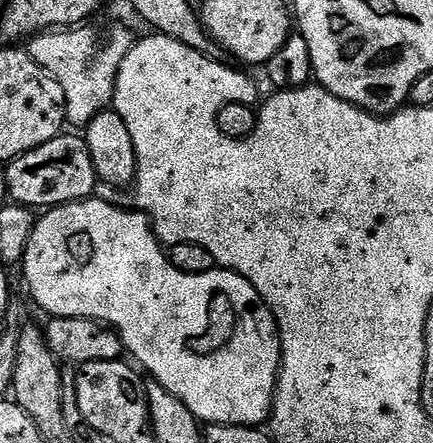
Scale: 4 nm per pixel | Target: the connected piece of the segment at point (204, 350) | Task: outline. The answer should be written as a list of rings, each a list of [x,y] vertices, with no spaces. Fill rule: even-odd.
[[[90,197],[79,200],[77,203],[63,204],[58,207],[50,207],[45,215],[33,224],[33,232],[27,241],[23,266],[25,265],[25,283],[29,286],[29,295],[46,311],[49,317],[83,317],[95,319],[98,323],[104,323],[106,327],[116,331],[121,338],[124,350],[129,351],[138,359],[146,372],[153,374],[152,378],[161,386],[166,387],[202,424],[218,423],[228,427],[261,427],[270,418],[273,409],[273,398],[277,392],[277,374],[281,371],[281,335],[277,331],[277,322],[271,313],[271,309],[265,304],[261,294],[253,288],[243,277],[239,277],[234,271],[222,271],[214,269],[207,273],[183,273],[175,269],[175,265],[169,260],[168,254],[163,250],[163,244],[153,234],[153,225],[149,222],[149,216],[140,209],[128,211],[125,207],[116,207],[105,199]]]

